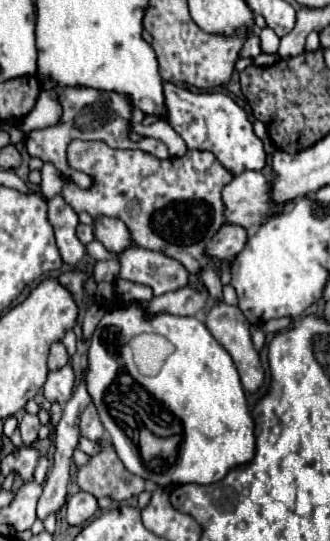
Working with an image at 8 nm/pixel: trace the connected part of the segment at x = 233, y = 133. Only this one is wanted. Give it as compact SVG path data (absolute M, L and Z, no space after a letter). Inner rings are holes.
M163 82L165 106L167 106L167 122L173 130L187 142L191 150L209 150L215 152L217 160L233 170L233 174L241 174L245 170L261 172L267 164L267 154L261 138L253 132L253 124L247 118L245 110L237 106L223 92L191 92L187 88L175 86L171 82Z

